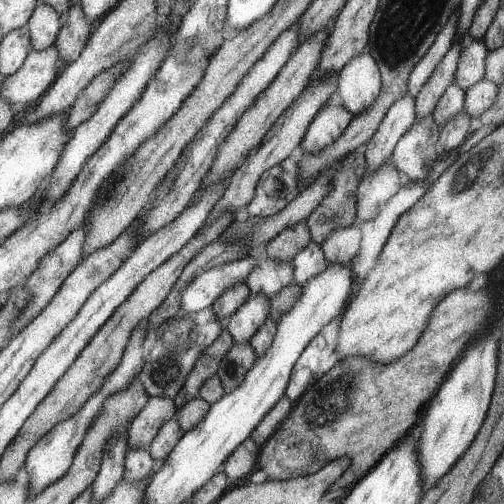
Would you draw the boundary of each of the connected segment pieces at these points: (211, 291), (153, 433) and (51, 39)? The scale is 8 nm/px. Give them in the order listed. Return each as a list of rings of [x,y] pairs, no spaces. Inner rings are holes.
[[[247,255],[199,274],[181,294],[182,315],[212,308],[229,288],[247,284],[247,278],[255,270],[255,264],[257,260]]]
[[[151,397],[147,408],[143,408],[143,412],[135,417],[128,430],[129,450],[131,448],[148,449],[165,423],[173,420],[177,413],[177,405],[173,400]]]
[[[49,4],[37,6],[28,22],[29,28],[31,28],[29,34],[33,40],[33,49],[44,51],[56,45],[57,36],[59,36],[64,23],[63,16],[59,16],[59,12],[53,6],[49,6]]]

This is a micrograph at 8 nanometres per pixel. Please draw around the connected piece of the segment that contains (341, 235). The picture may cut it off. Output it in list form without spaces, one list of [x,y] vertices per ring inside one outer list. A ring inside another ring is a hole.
[[[359,227],[337,228],[331,232],[322,246],[328,262],[353,267],[353,262],[361,254],[363,238],[365,234]]]

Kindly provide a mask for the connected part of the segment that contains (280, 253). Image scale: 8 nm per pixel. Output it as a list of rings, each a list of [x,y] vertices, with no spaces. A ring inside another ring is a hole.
[[[299,222],[299,224],[293,224],[289,226],[287,230],[283,230],[269,246],[266,248],[266,252],[269,258],[273,260],[279,260],[279,262],[293,262],[299,252],[305,248],[309,248],[309,244],[312,241],[312,233],[308,222]]]

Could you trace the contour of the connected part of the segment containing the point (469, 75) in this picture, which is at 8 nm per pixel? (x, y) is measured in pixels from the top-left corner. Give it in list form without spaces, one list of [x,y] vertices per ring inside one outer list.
[[[475,40],[469,48],[463,48],[457,69],[456,83],[465,92],[486,77],[489,53],[487,45],[482,40],[479,42]]]

